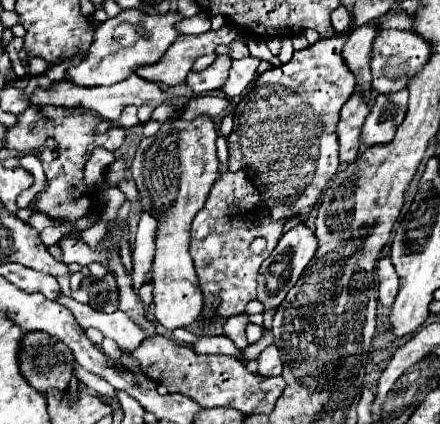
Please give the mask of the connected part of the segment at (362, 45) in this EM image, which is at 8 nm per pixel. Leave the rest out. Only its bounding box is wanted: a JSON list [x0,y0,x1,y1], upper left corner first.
[346,23,382,99]

